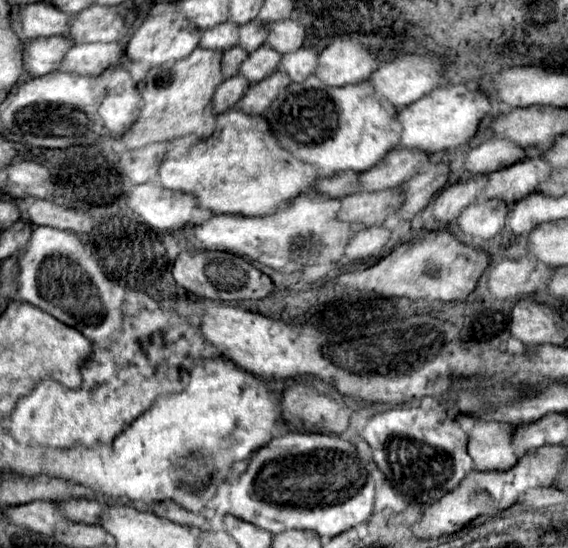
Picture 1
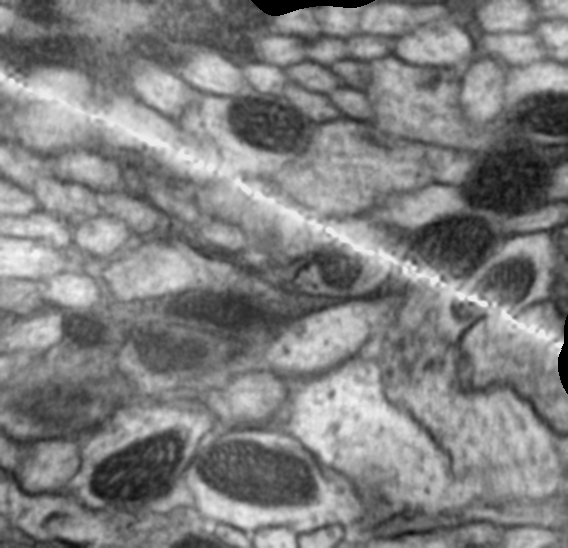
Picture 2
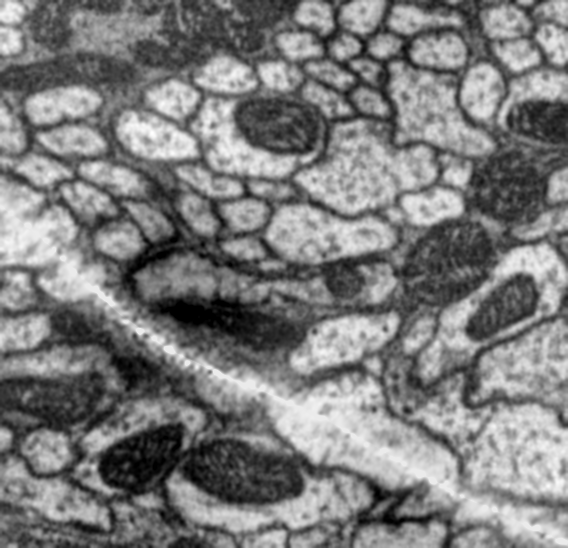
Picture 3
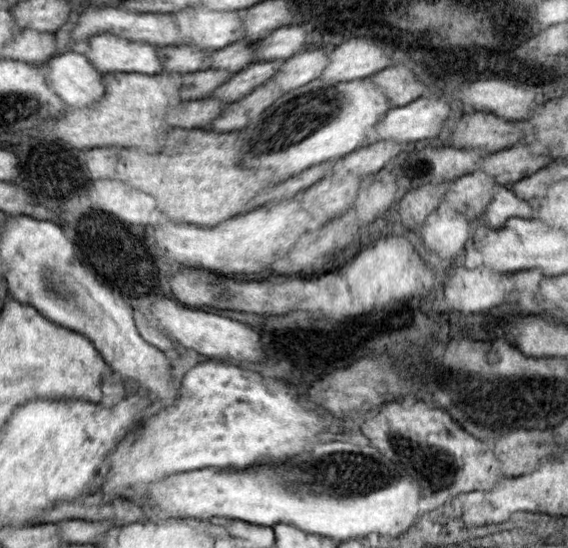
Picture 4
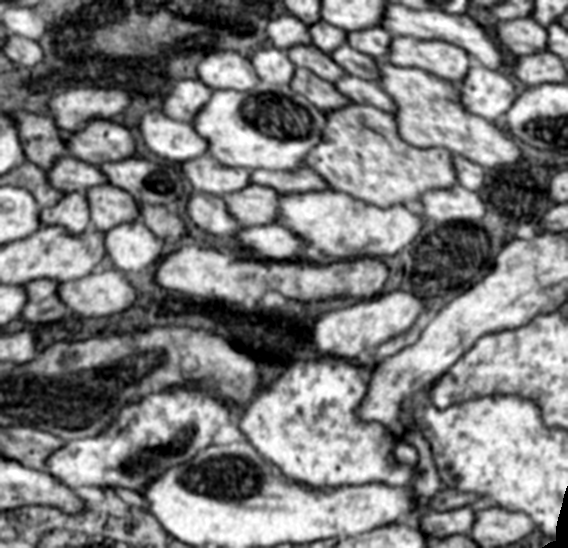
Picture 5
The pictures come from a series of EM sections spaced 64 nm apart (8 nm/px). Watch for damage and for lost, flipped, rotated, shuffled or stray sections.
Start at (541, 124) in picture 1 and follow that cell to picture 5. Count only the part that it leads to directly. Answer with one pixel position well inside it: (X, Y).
(100, 142)

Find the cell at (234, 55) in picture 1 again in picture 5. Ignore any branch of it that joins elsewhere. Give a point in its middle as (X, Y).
(353, 62)

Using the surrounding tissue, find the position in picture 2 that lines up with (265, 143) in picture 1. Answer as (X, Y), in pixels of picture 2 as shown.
(306, 145)

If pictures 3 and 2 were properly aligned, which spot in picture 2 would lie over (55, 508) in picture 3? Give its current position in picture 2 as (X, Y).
(41, 526)

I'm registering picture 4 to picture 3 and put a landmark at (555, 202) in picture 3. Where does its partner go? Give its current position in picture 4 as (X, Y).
(12, 179)

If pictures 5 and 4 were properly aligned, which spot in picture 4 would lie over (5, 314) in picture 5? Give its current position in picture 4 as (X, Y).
(554, 306)

